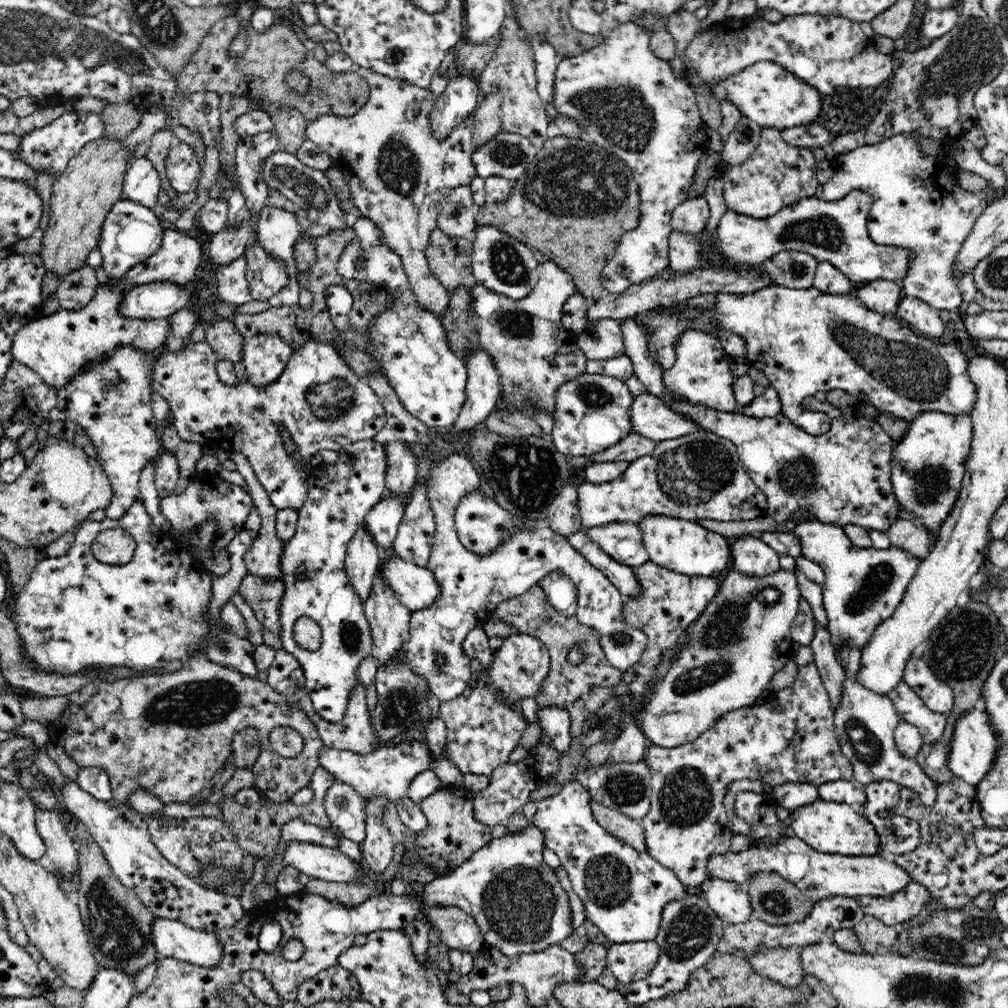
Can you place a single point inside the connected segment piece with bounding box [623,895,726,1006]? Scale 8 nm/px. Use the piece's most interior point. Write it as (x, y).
(689, 933)

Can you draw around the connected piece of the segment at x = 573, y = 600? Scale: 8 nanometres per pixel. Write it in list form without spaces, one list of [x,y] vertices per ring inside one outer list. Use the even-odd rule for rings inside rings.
[[[552,571],[537,582],[553,609],[566,618],[574,616],[577,610],[578,594],[576,585],[565,574]]]

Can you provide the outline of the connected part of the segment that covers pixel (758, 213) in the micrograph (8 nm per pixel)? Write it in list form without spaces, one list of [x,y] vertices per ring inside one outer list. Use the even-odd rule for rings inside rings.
[[[763,128],[761,142],[750,158],[721,173],[722,194],[730,211],[752,218],[768,218],[804,198],[818,195],[816,159],[808,147],[788,144],[778,128]]]

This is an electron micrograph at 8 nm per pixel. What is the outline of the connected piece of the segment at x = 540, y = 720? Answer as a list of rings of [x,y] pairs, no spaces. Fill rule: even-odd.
[[[539,706],[536,723],[543,730],[543,736],[552,739],[556,751],[566,754],[570,750],[570,714],[566,708]]]

